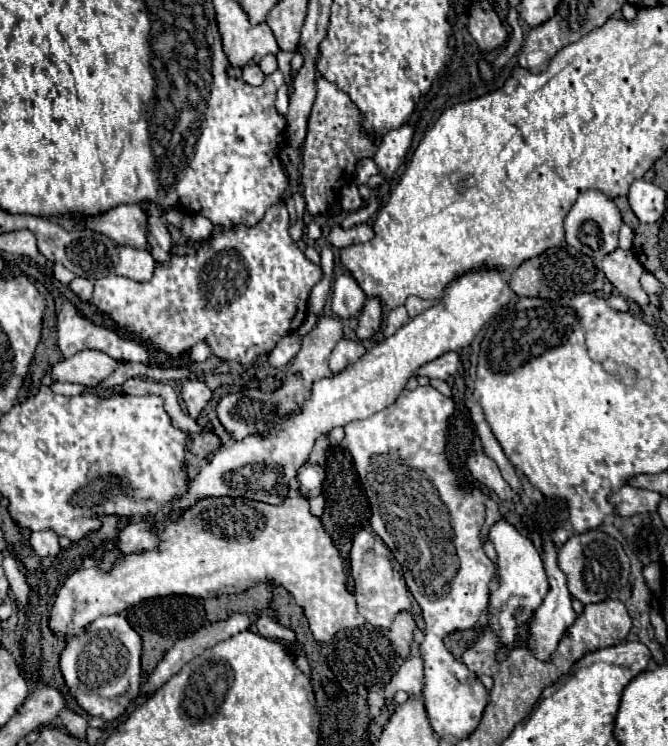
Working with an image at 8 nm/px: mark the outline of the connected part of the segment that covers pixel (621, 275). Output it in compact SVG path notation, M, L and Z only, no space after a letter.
M617 248L613 254L607 254L603 258L601 270L605 272L607 280L625 296L629 302L635 302L637 306L649 304L647 294L643 292L639 284L639 276L643 272L643 266L637 262L635 254L631 250Z

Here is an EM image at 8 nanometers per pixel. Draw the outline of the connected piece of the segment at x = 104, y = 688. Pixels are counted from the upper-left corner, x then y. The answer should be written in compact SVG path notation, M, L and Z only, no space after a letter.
M101 616L67 640L61 652L61 672L79 706L101 720L115 720L137 698L141 686L141 638L119 616Z

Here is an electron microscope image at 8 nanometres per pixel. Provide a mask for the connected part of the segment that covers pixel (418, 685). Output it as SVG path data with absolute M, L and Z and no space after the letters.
M415 640L411 642L407 660L401 664L401 668L389 680L385 696L393 698L393 694L397 690L405 690L411 696L419 696L423 690L423 658L419 652L419 642L415 642Z

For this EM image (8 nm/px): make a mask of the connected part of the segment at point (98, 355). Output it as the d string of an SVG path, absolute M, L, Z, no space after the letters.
M81 350L71 358L57 362L51 368L51 378L55 382L73 382L73 384L87 384L93 386L107 378L115 368L117 360L109 358L99 350Z

